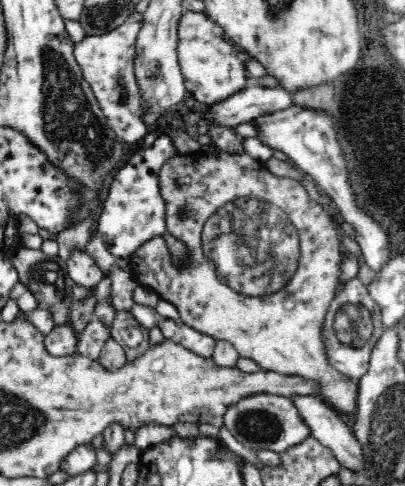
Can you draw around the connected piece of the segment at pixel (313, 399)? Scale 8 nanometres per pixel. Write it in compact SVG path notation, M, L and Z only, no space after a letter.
M293 395L288 398L296 405L310 434L317 438L320 444L333 450L341 466L352 470L364 468L360 442L356 441L354 433L332 405L314 395Z

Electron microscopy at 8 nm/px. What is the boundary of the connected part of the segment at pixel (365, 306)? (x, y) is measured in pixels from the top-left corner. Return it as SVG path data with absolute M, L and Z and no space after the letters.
M357 276L339 284L332 299L322 326L328 363L349 378L360 378L366 374L372 349L384 331L380 308Z

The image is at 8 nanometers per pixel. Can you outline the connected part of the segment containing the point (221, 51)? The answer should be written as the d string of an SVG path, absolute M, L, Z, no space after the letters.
M183 11L178 22L177 57L186 88L198 102L212 106L240 92L248 86L246 77L246 53L238 45L232 46L224 40L224 30L203 12Z

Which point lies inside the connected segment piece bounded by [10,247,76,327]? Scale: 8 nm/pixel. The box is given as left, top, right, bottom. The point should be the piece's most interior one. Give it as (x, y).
(46, 277)

